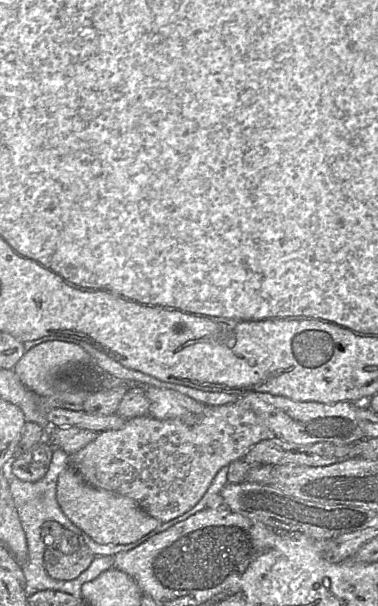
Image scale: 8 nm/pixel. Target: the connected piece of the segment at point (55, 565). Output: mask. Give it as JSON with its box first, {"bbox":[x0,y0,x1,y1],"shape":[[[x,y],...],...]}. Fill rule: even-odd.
{"bbox":[44,545,95,581],"shape":[[[86,545],[72,554],[64,554],[57,548],[47,548],[44,552],[44,567],[51,578],[71,581],[82,574],[95,557]]]}

